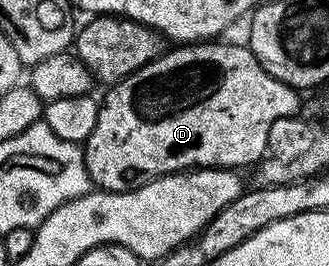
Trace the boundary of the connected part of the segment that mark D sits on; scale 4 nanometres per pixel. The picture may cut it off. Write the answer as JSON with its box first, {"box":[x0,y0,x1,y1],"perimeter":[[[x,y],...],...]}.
{"box":[82,40,300,194],"perimeter":[[[211,40],[206,44],[179,44],[168,49],[161,57],[154,58],[149,64],[145,64],[137,72],[133,72],[127,78],[121,79],[110,87],[111,90],[98,103],[97,122],[90,132],[86,141],[82,143],[85,168],[91,178],[92,187],[103,192],[112,194],[124,194],[126,190],[136,190],[155,178],[163,178],[166,174],[178,174],[196,168],[244,168],[250,167],[259,161],[267,153],[267,137],[273,120],[282,118],[294,118],[300,113],[299,98],[294,86],[287,86],[281,80],[269,76],[265,68],[257,60],[257,56],[251,51],[250,45],[234,46],[231,42],[224,40]]]}

